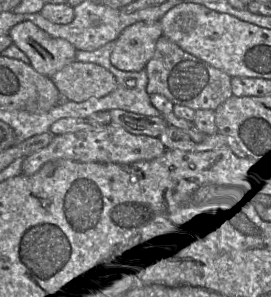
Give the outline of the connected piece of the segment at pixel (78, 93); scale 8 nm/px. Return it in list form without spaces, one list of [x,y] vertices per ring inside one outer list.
[[[77,60],[56,72],[51,80],[60,93],[60,102],[62,96],[74,102],[100,98],[117,87],[117,79],[110,71],[98,64]]]

